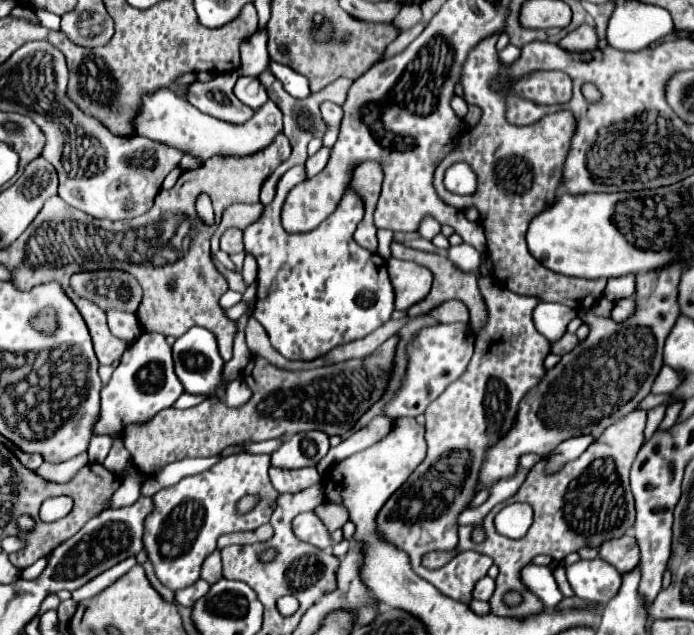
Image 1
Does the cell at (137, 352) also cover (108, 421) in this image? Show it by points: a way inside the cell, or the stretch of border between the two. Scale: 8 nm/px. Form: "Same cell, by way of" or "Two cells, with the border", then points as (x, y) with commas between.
Same cell, by way of (124, 387)

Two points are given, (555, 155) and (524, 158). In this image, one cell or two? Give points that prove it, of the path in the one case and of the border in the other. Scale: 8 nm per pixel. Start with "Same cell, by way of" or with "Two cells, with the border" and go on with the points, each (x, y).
Same cell, by way of (540, 154)

